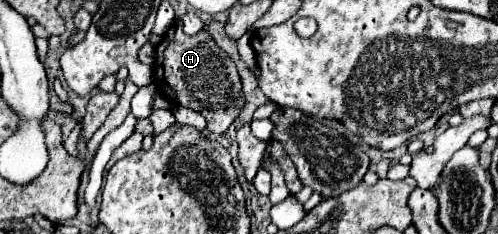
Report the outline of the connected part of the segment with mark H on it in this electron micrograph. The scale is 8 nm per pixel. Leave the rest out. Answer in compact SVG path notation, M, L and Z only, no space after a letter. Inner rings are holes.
M176 20L168 30L168 42L164 34L164 40L156 46L154 84L174 104L198 110L206 118L206 128L218 134L228 130L244 106L242 84L234 62L218 48L206 30L198 32L196 36L184 34L180 20Z

